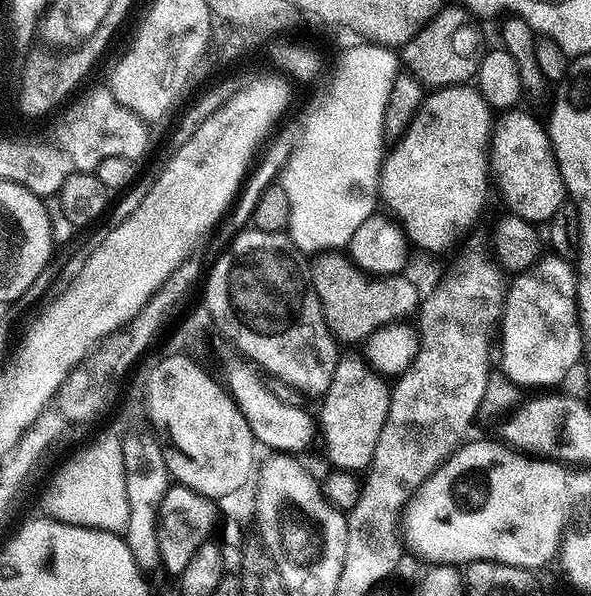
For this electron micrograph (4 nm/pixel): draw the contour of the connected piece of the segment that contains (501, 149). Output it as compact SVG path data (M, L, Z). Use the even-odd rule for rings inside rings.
M507 111L494 122L492 144L489 150L489 164L493 181L503 192L507 205L516 217L523 217L532 223L550 222L565 203L567 188L561 179L559 164L551 146L544 122L531 113Z

